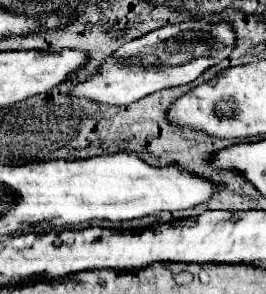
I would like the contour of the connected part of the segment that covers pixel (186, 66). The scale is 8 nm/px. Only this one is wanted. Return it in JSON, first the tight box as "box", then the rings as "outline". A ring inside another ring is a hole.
{"box":[72,19,236,105],"outline":[[[190,19],[178,25],[166,25],[122,45],[96,77],[72,89],[72,97],[92,99],[104,105],[130,105],[150,93],[196,81],[206,69],[226,59],[234,47],[236,33],[228,21],[206,23],[202,19]]]}

